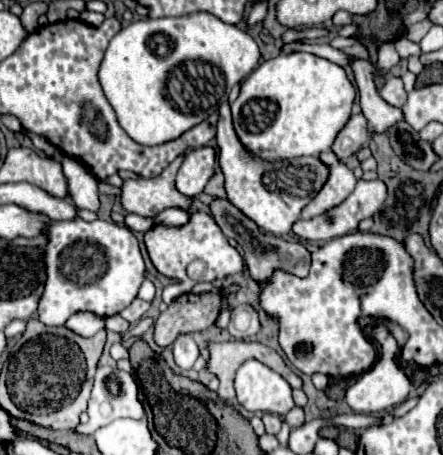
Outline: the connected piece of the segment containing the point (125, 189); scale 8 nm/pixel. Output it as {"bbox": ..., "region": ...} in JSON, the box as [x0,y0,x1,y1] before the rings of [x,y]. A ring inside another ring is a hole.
{"bbox":[120,156,192,218],"region":[[[178,156],[168,168],[164,168],[158,178],[124,180],[120,198],[126,212],[154,218],[166,208],[188,210],[192,206],[192,198],[180,194],[174,186],[176,170],[180,168],[180,164],[182,164],[182,156]]]}

